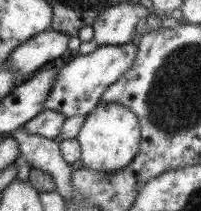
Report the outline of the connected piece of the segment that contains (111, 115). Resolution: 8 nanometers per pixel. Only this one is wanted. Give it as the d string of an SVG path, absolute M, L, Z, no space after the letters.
M119 103L97 105L93 111L86 114L85 121L76 134L80 147L80 162L85 169L97 171L100 177L103 173L115 173L121 167L127 167L139 150L140 128L138 120L132 111Z

